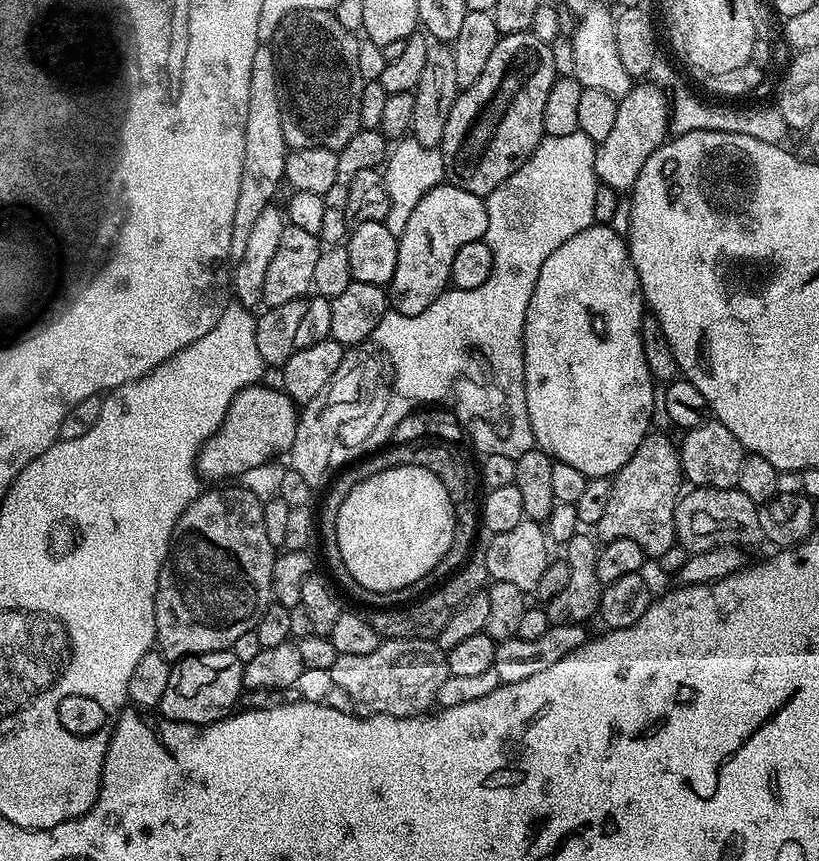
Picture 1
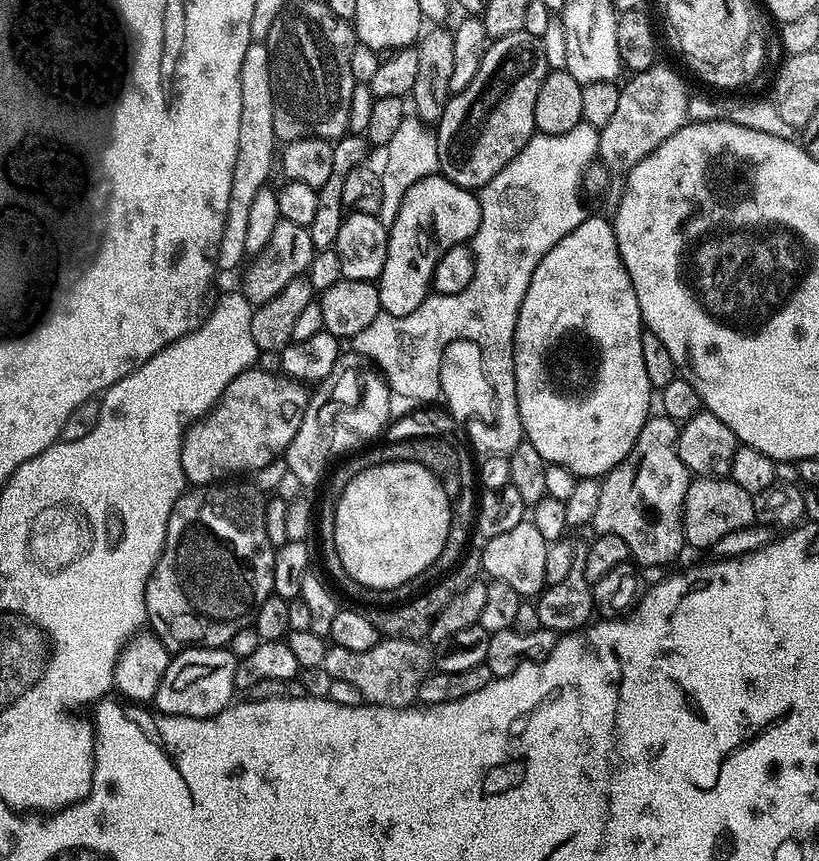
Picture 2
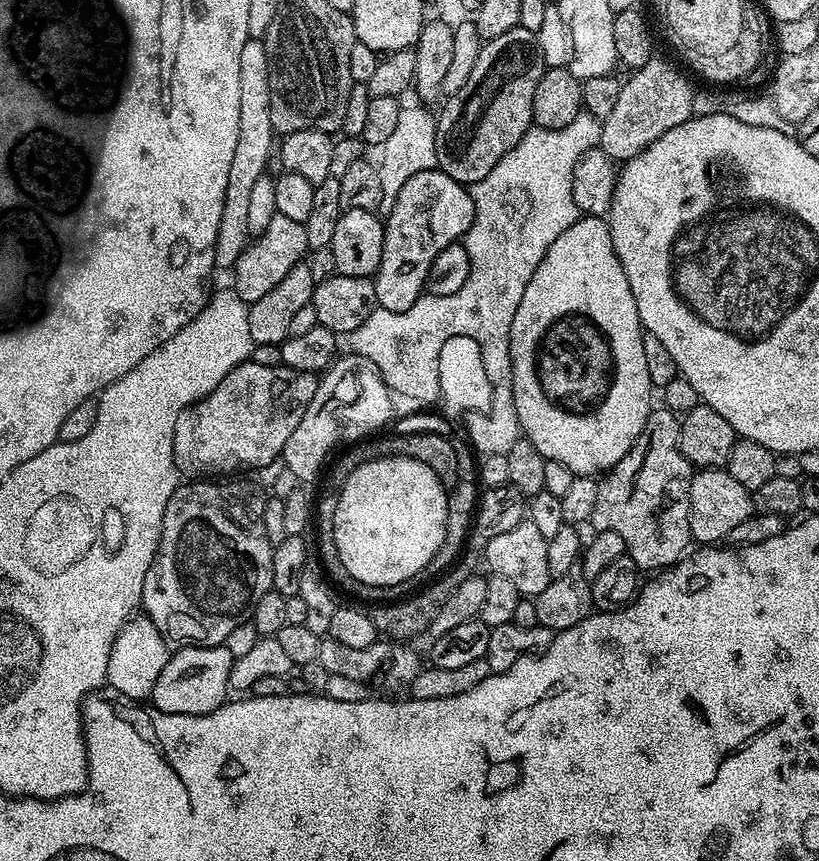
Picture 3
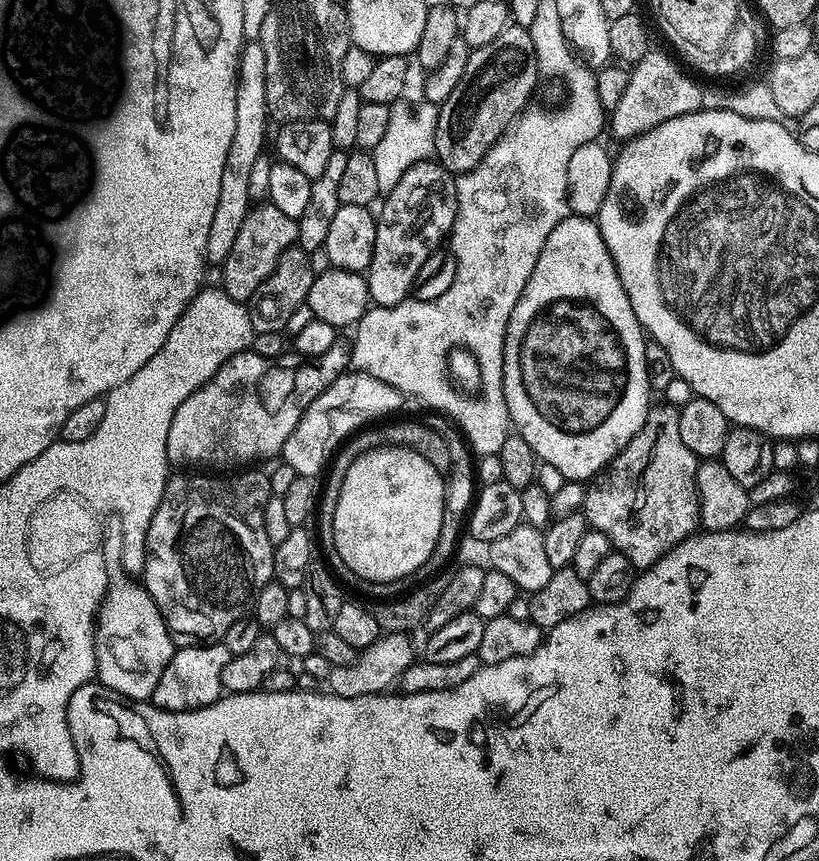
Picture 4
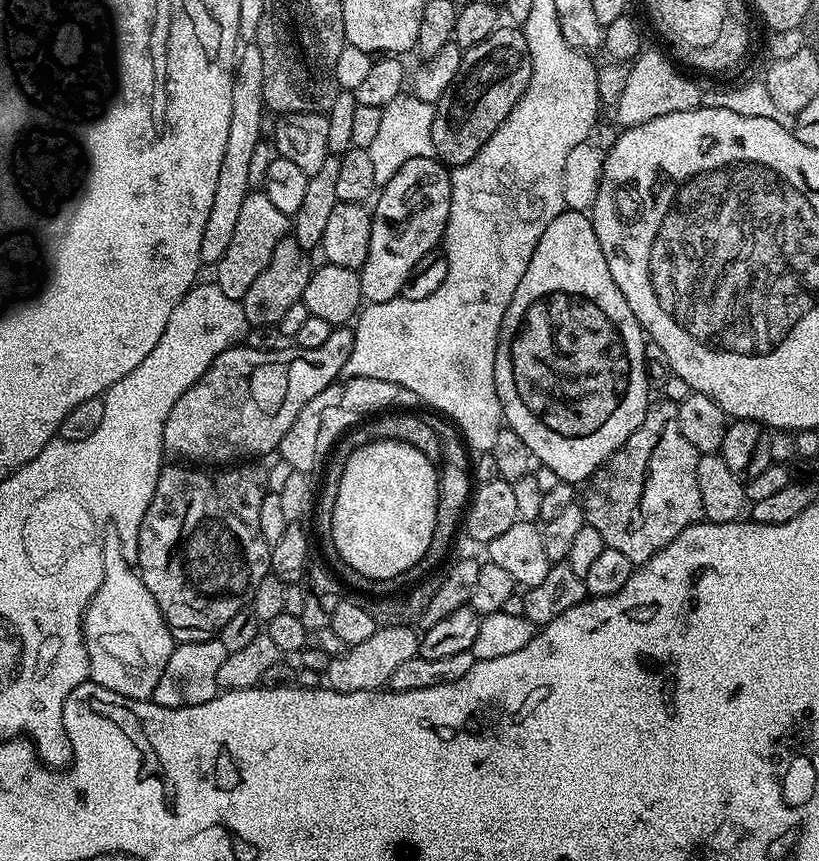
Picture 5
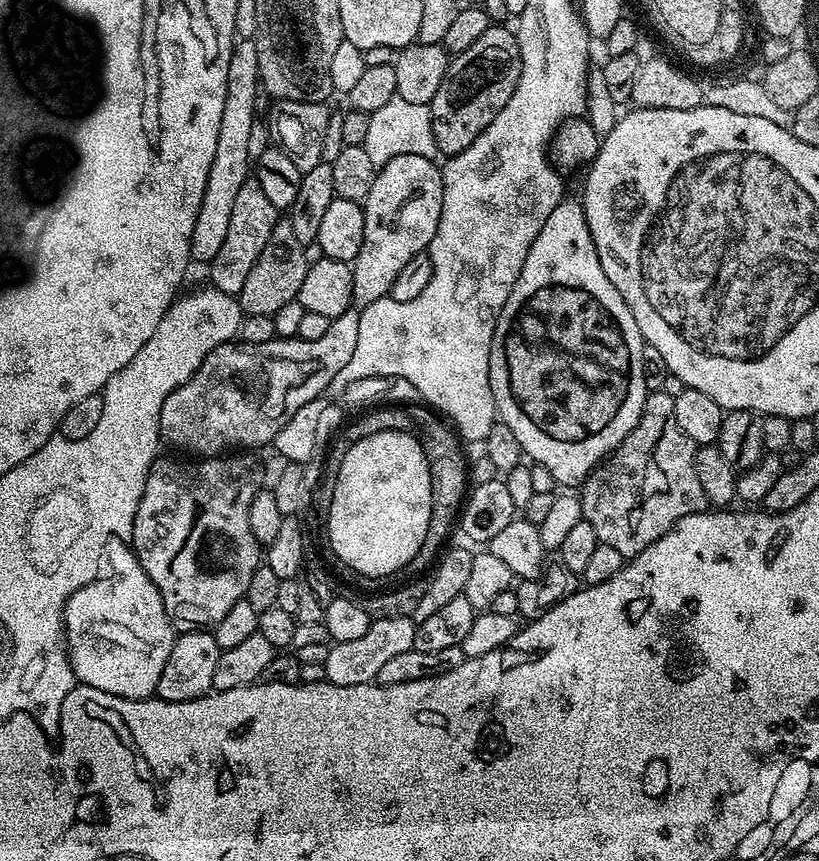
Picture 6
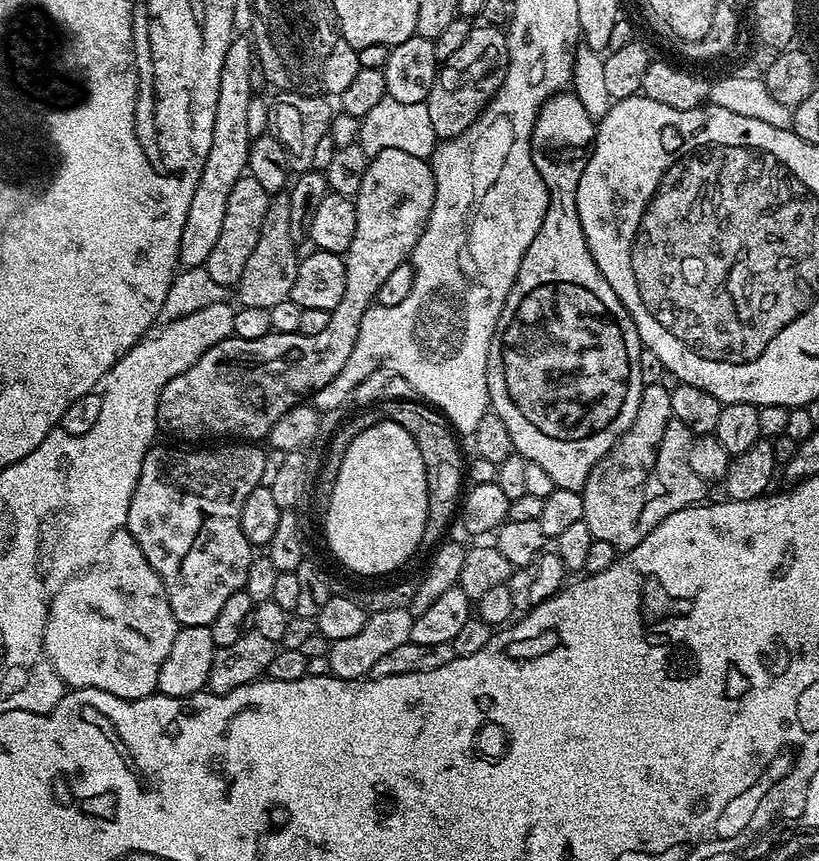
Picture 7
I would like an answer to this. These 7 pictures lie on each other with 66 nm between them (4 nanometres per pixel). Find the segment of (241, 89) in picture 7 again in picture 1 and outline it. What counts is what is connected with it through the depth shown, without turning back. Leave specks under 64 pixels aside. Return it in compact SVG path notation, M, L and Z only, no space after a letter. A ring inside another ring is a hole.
M261 46L254 54L254 66L250 70L250 106L246 110L246 158L242 162L242 183L238 186L238 207L234 209L234 234L230 238L230 257L233 261L242 258L250 230L258 214L277 198L276 191L285 183L284 171L289 146L282 134L280 89L276 70L276 54L271 47Z

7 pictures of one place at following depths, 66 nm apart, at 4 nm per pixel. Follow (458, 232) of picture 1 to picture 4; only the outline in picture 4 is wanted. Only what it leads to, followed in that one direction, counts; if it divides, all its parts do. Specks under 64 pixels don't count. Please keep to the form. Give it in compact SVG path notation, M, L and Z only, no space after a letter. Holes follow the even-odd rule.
M432 160L418 162L414 166L410 166L410 170L406 170L406 174L402 174L402 178L398 178L398 186L394 186L394 190L386 193L379 208L376 216L374 258L370 262L366 275L372 304L393 308L395 304L400 304L413 295L416 279L422 270L422 262L426 262L426 258L430 258L430 254L437 252L443 245L440 243L443 240L445 243L446 237L451 233L458 210L456 176L446 171L439 162Z

